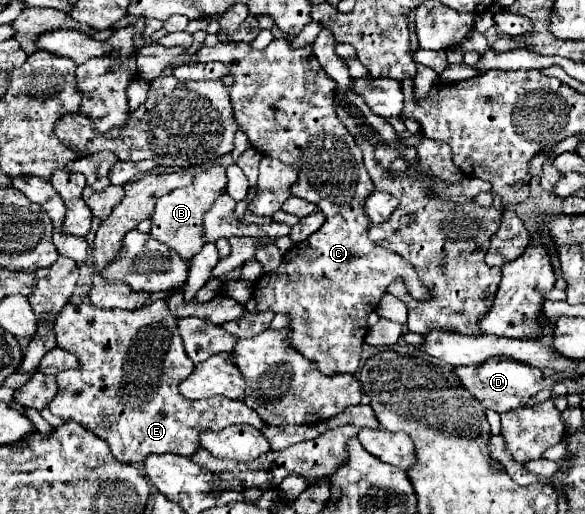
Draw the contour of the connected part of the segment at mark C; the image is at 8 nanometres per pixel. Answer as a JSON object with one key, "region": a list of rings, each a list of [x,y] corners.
{"region":[[[273,40],[265,50],[253,50],[249,44],[217,44],[213,48],[199,48],[199,60],[217,60],[225,64],[233,76],[223,78],[225,86],[231,92],[231,102],[235,110],[235,120],[239,130],[247,134],[249,142],[263,154],[281,160],[283,164],[291,164],[299,180],[293,188],[293,196],[311,200],[319,206],[319,210],[327,216],[323,228],[315,232],[311,238],[295,244],[289,252],[285,252],[281,266],[275,272],[267,272],[253,284],[253,296],[257,310],[273,310],[275,314],[287,314],[293,318],[291,334],[295,334],[293,348],[299,348],[303,356],[313,358],[317,368],[323,374],[355,374],[361,360],[361,346],[367,334],[367,318],[377,308],[381,296],[387,292],[387,286],[393,280],[403,280],[407,292],[415,300],[431,300],[431,290],[425,288],[411,266],[397,252],[385,250],[369,240],[367,230],[371,220],[367,218],[363,204],[367,196],[375,190],[371,176],[363,166],[361,148],[355,144],[349,130],[335,116],[335,82],[331,82],[321,64],[317,62],[313,48],[305,46],[293,50],[289,40]]]}

